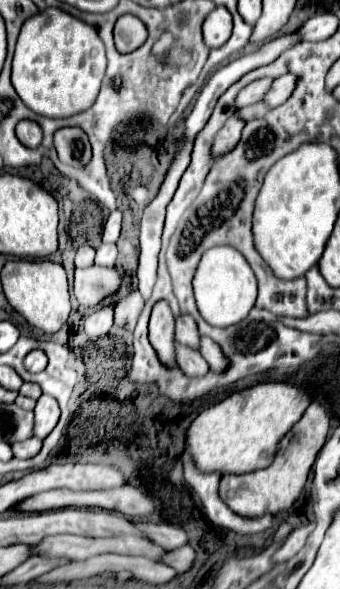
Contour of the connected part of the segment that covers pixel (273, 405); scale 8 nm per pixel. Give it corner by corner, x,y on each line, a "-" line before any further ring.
265,383
233,393
225,401
205,409
191,423
185,437
187,453
201,473
217,471
225,477
229,473
241,475
263,469
273,461
279,439
301,419
309,403
311,399
303,389
287,383

